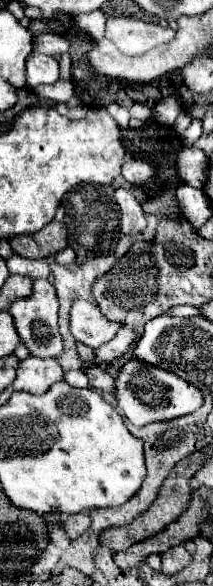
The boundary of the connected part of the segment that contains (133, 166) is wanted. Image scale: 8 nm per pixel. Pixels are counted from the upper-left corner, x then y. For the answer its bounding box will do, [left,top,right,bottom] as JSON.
[122,161,154,185]

